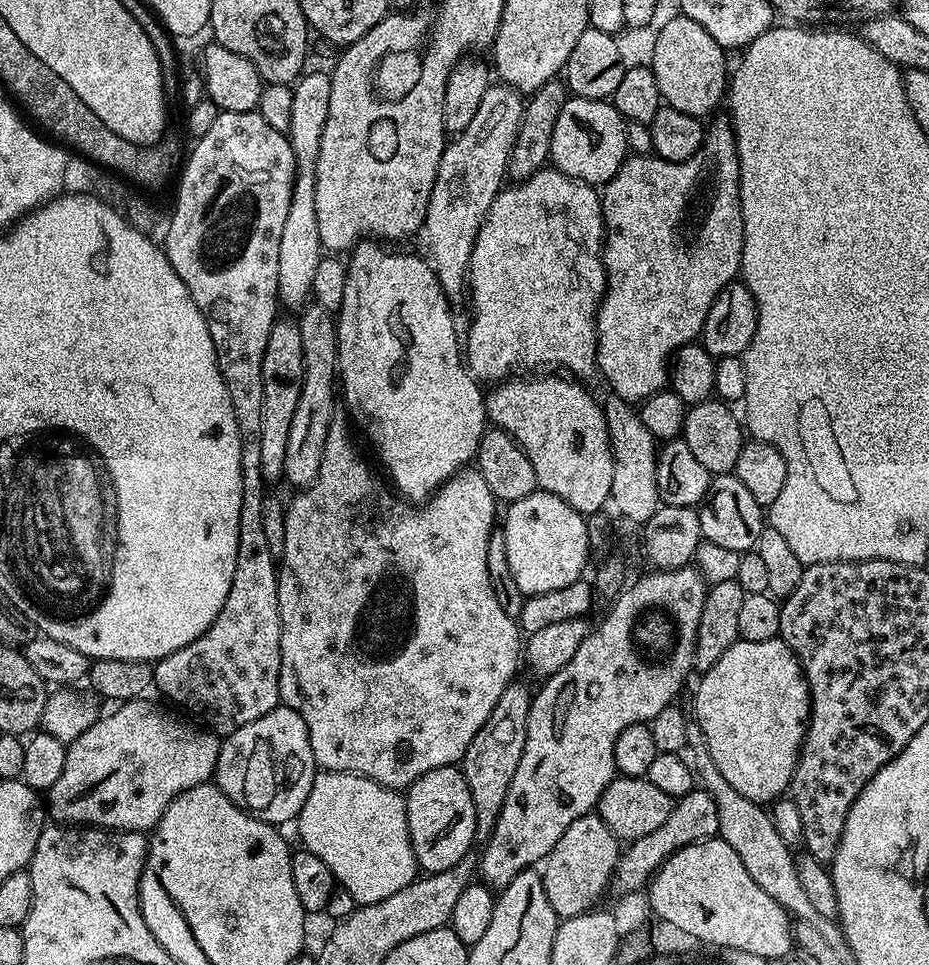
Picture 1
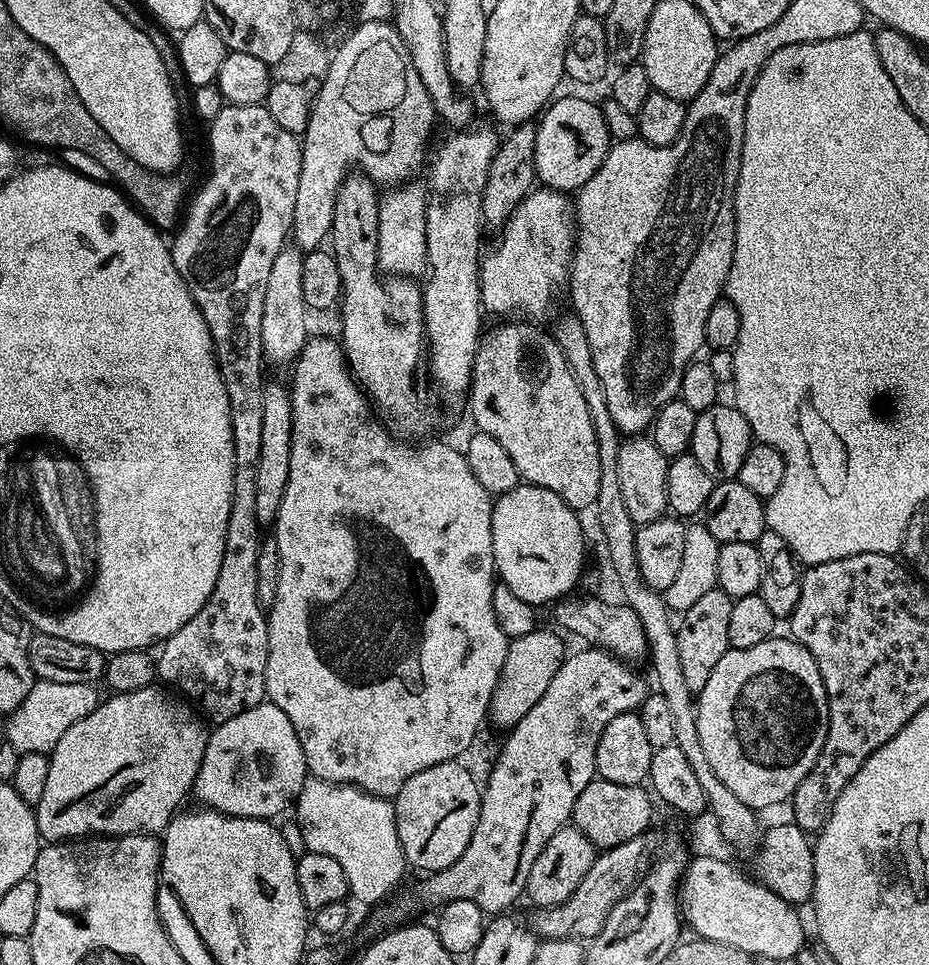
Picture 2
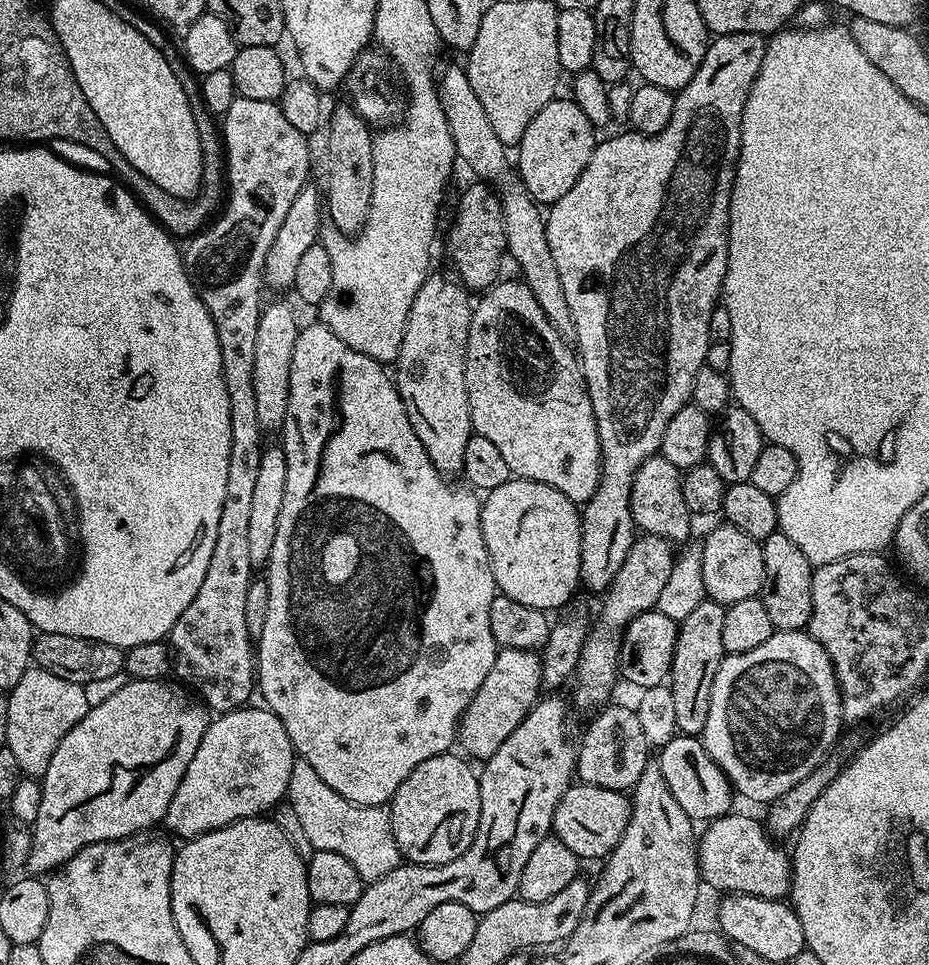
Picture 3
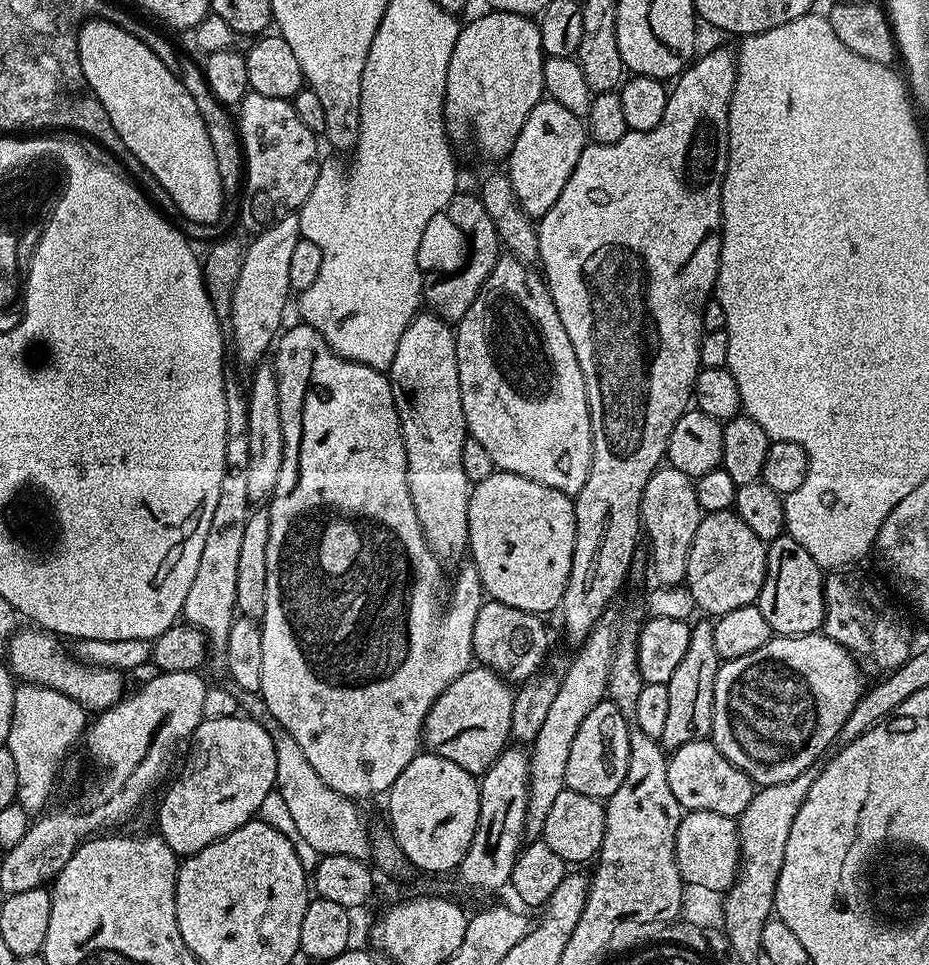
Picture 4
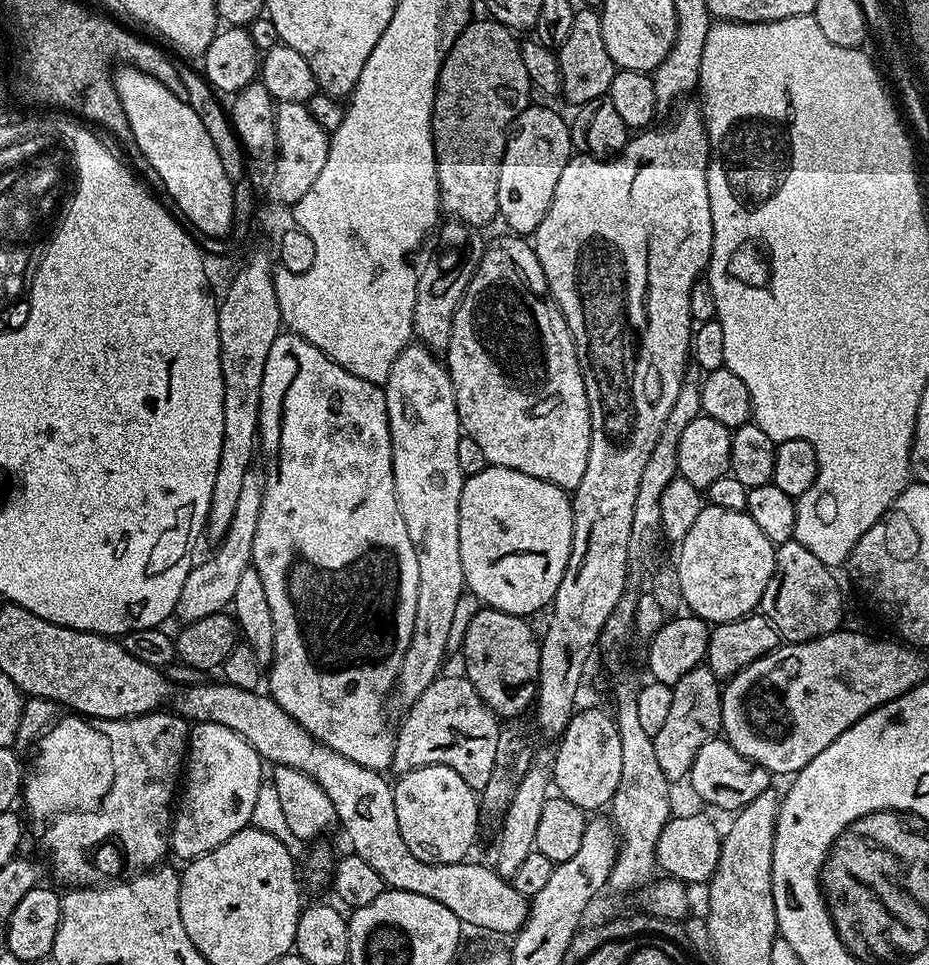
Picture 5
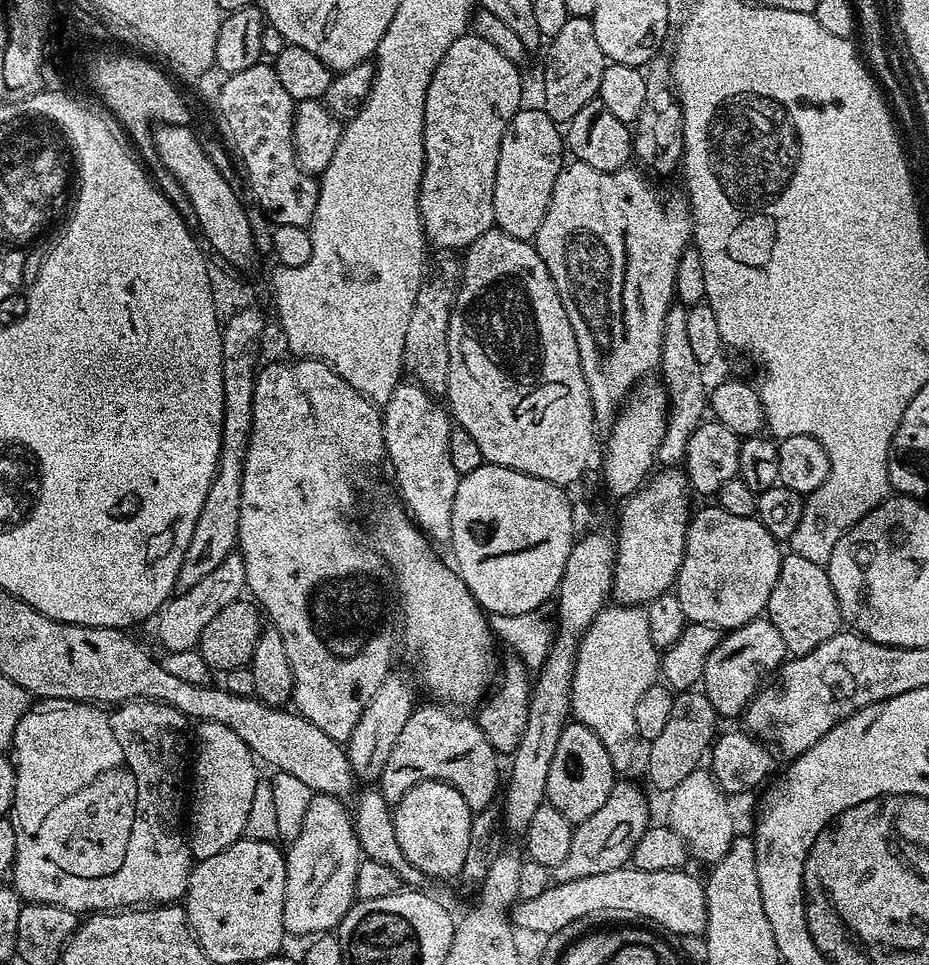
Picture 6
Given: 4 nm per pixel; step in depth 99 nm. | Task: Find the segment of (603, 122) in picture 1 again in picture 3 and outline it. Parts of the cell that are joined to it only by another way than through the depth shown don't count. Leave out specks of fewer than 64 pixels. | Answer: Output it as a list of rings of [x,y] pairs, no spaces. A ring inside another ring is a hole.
[[[571,98],[554,99],[534,114],[534,122],[530,122],[530,126],[526,126],[526,134],[522,134],[518,145],[520,181],[537,204],[551,206],[566,194],[566,190],[570,190],[570,186],[574,186],[574,182],[578,182],[597,143],[597,129],[592,127],[590,118],[576,105],[576,101]]]

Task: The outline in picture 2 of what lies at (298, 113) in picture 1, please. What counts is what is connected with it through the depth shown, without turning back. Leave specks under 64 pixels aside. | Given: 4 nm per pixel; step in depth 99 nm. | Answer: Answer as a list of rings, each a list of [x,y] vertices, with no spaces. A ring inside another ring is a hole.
[[[286,246],[270,266],[270,279],[266,282],[266,302],[262,306],[262,350],[265,361],[271,364],[291,365],[310,339],[308,316],[310,309],[302,298],[302,262],[304,253],[295,246]]]

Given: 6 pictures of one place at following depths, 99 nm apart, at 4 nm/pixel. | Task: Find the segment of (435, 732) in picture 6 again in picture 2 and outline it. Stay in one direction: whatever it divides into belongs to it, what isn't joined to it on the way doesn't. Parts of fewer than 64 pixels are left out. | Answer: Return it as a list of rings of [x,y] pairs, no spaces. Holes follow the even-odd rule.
[[[537,630],[515,637],[508,645],[508,657],[492,695],[492,704],[488,707],[491,723],[496,723],[503,730],[510,730],[519,720],[526,718],[534,702],[546,694],[546,686],[554,682],[554,674],[558,674],[565,659],[564,644],[552,632]]]

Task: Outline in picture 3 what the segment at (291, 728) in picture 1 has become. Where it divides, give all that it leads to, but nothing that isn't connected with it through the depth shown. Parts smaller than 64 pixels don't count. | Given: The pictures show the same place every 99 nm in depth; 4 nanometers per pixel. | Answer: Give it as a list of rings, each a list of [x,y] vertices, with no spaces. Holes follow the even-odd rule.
[[[245,706],[235,712],[225,712],[209,723],[198,750],[194,751],[194,758],[186,767],[186,772],[170,799],[169,809],[162,821],[163,827],[173,837],[180,836],[181,841],[192,840],[195,836],[225,828],[236,820],[267,813],[264,812],[267,808],[268,811],[275,809],[276,805],[287,797],[290,770],[298,758],[292,750],[290,734],[286,734],[286,726],[282,726],[280,719],[268,711],[267,707],[252,707]]]

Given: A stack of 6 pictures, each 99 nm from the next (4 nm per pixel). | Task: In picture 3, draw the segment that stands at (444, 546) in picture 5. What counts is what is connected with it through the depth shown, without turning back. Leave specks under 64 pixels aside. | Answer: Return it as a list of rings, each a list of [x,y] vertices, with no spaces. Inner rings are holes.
[[[429,274],[422,282],[418,294],[414,294],[408,320],[404,323],[400,353],[394,361],[394,379],[398,394],[406,406],[410,426],[414,426],[414,434],[418,434],[418,442],[422,442],[430,462],[434,462],[434,466],[442,474],[460,474],[464,470],[462,458],[466,454],[466,442],[474,435],[464,369],[466,342],[470,334],[470,318],[474,304],[471,299],[468,301],[469,289],[465,288],[459,279],[449,276]]]

